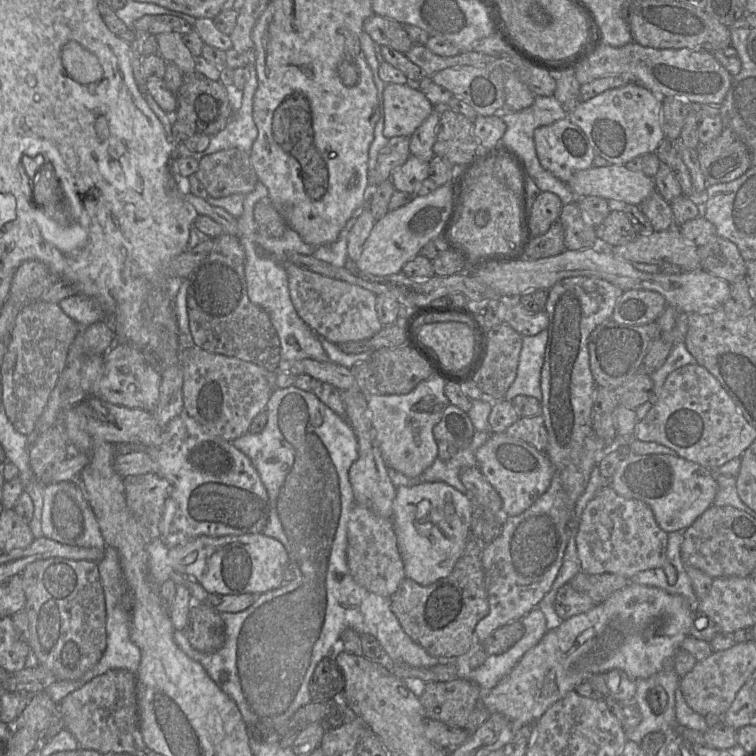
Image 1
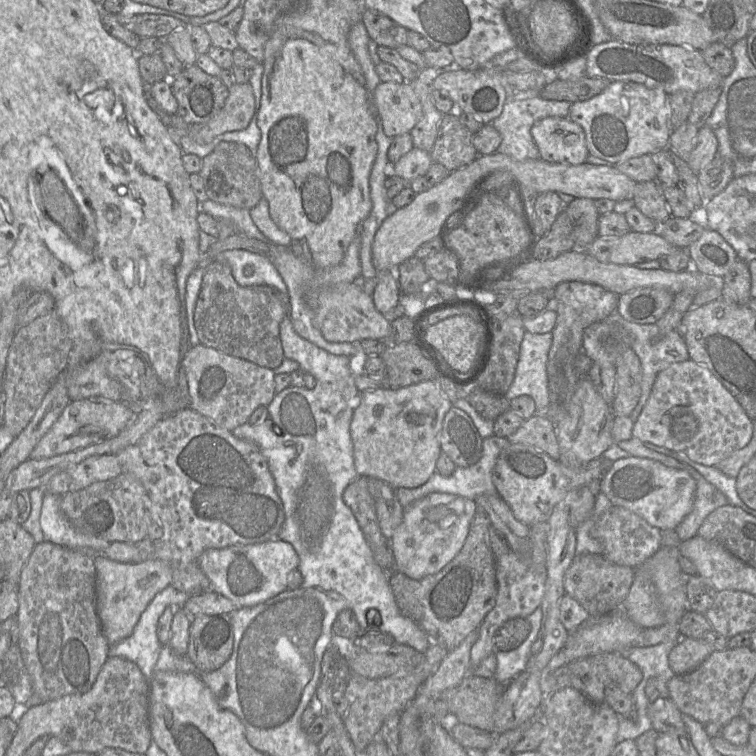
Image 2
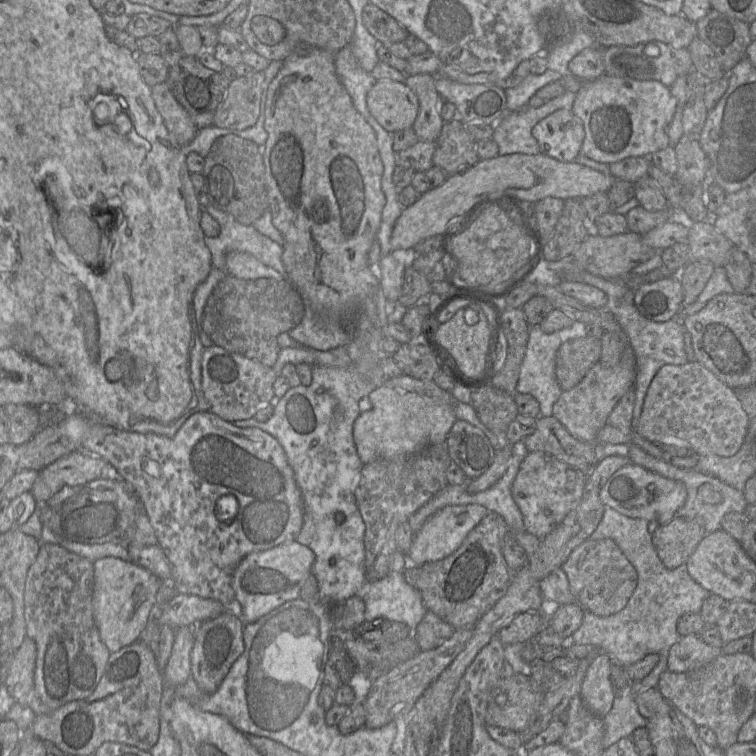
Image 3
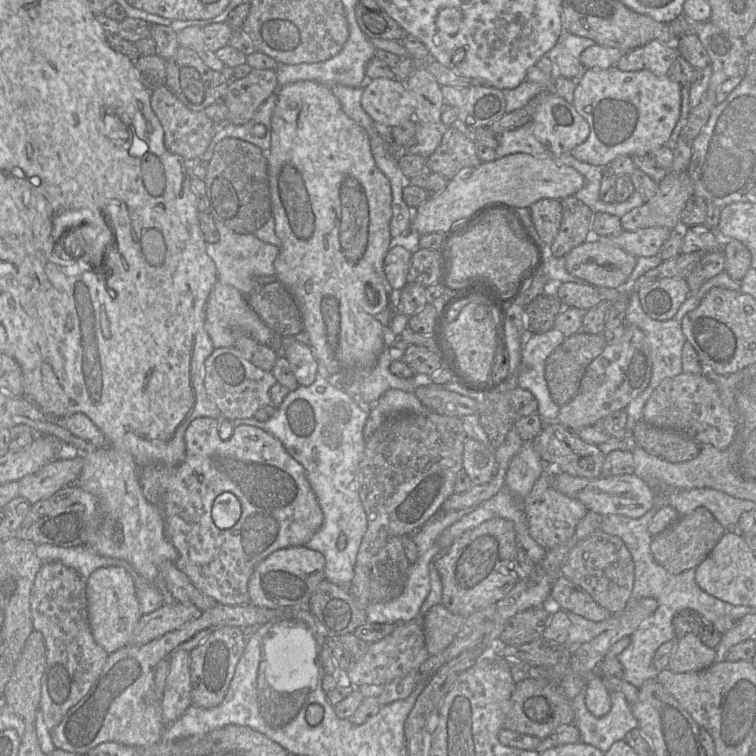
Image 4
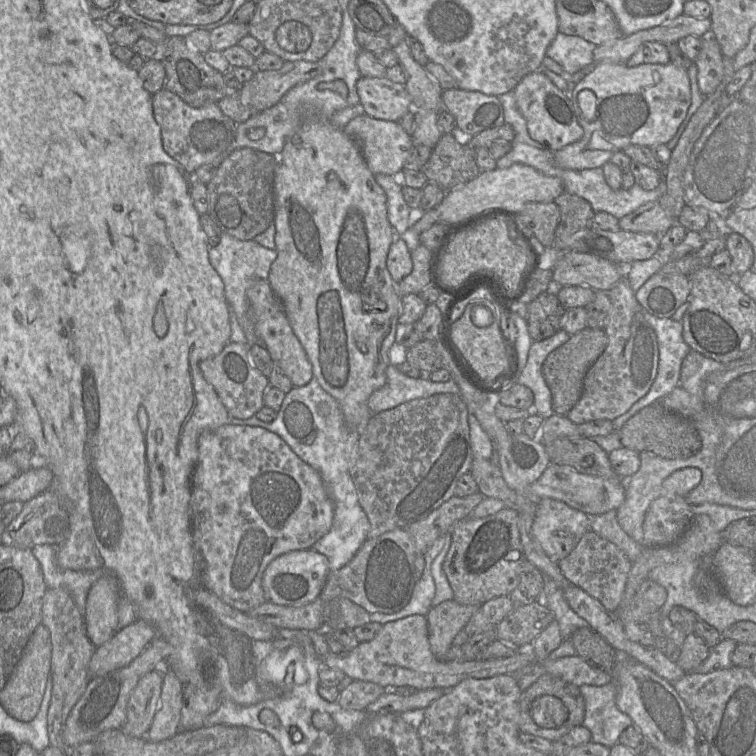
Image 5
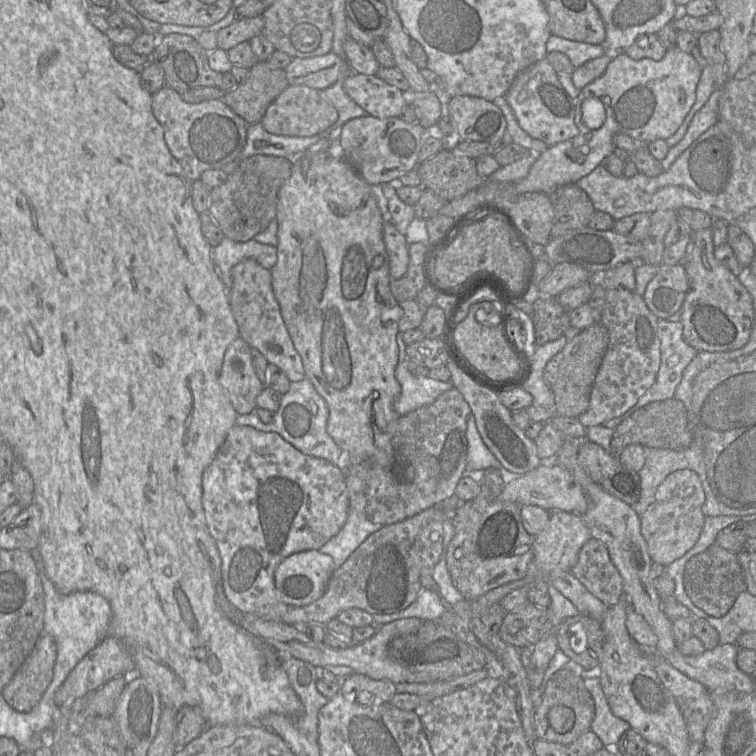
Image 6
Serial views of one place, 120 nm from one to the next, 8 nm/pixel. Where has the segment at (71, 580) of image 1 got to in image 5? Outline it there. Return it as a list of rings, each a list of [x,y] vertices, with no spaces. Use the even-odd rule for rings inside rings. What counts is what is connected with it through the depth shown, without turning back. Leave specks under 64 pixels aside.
[[[46,589],[42,600],[41,624],[48,629],[52,644],[50,673],[53,685],[47,714],[49,743],[70,755],[71,748],[63,740],[63,731],[69,713],[91,680],[88,666],[96,647],[86,634],[83,615],[65,589]]]

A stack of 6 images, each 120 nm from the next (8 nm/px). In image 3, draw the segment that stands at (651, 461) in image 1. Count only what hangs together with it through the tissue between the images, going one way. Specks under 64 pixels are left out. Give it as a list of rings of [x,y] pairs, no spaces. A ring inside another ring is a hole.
[[[630,462],[612,474],[600,490],[599,497],[604,506],[627,517],[643,518],[662,525],[676,517],[676,512],[686,501],[687,490],[681,481],[665,478]]]

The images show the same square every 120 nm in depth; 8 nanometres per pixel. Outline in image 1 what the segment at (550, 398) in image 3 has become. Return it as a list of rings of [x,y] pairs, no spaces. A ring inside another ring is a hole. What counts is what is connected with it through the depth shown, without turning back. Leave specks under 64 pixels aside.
[[[547,329],[533,336],[523,336],[517,375],[504,399],[512,402],[516,396],[526,395],[541,401],[541,371],[547,340]]]

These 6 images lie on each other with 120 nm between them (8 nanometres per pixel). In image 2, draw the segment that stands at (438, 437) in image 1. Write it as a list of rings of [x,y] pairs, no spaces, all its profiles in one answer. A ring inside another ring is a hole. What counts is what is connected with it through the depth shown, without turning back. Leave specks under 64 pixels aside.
[[[452,406],[446,413],[440,432],[441,452],[457,467],[475,465],[482,455],[483,438],[471,418],[461,409]]]

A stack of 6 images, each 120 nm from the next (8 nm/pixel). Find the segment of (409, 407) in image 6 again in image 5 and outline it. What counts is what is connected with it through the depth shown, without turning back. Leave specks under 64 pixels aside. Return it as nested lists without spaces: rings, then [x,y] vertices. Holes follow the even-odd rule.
[[[393,364],[388,365],[386,369],[386,383],[384,386],[374,391],[368,399],[368,407],[373,414],[377,414],[392,409],[402,403],[414,399],[427,398],[440,393],[459,394],[460,389],[454,380],[446,382],[433,382],[429,379],[430,373],[423,373],[419,378],[412,378],[401,373]]]

